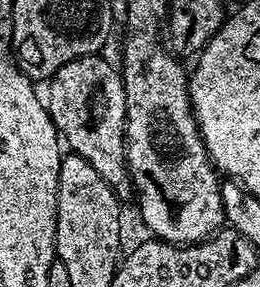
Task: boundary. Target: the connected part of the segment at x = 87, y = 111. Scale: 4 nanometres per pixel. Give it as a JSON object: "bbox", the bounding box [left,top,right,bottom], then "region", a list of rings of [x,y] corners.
{"bbox":[47,55,132,201],"region":[[[94,55],[92,57],[76,57],[74,61],[68,61],[63,63],[63,67],[59,67],[59,71],[55,71],[55,75],[50,77],[47,82],[47,88],[49,88],[49,97],[47,96],[47,108],[49,111],[49,118],[53,121],[53,126],[57,128],[60,140],[64,142],[66,146],[74,154],[81,156],[87,161],[99,173],[99,175],[112,187],[113,192],[116,194],[118,200],[127,201],[132,198],[132,184],[129,179],[128,172],[123,164],[123,150],[125,148],[125,85],[121,81],[121,74],[109,61],[104,61],[104,56]]]}

